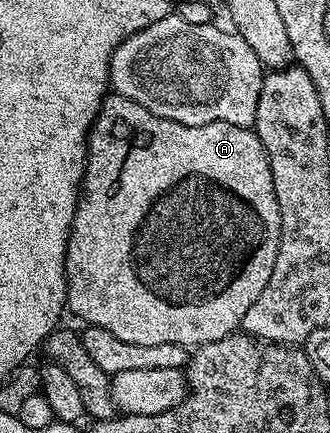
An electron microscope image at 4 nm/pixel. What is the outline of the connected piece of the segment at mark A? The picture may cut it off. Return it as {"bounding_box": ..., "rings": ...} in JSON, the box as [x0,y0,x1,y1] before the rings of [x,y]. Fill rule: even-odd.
{"bounding_box":[66,95,280,350],"rings":[[[107,95],[86,141],[86,169],[66,247],[66,308],[74,311],[83,320],[83,325],[108,330],[108,334],[120,338],[120,342],[132,342],[136,346],[179,344],[187,350],[233,336],[241,329],[244,314],[248,314],[252,302],[264,294],[264,286],[268,286],[268,278],[272,278],[272,266],[276,266],[279,246],[280,206],[276,202],[272,166],[254,128],[232,126],[232,122],[184,126],[180,122],[160,118],[152,114],[152,110],[144,110],[144,106],[128,98]]]}

